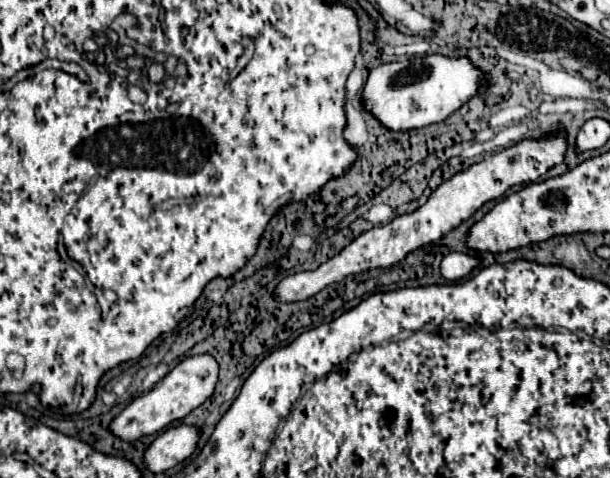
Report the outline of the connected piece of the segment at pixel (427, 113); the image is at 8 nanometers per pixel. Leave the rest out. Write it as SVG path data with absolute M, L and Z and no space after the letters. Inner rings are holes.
M425 55L379 65L369 73L363 89L365 107L393 131L419 129L445 121L489 83L489 73L473 65L469 57Z

